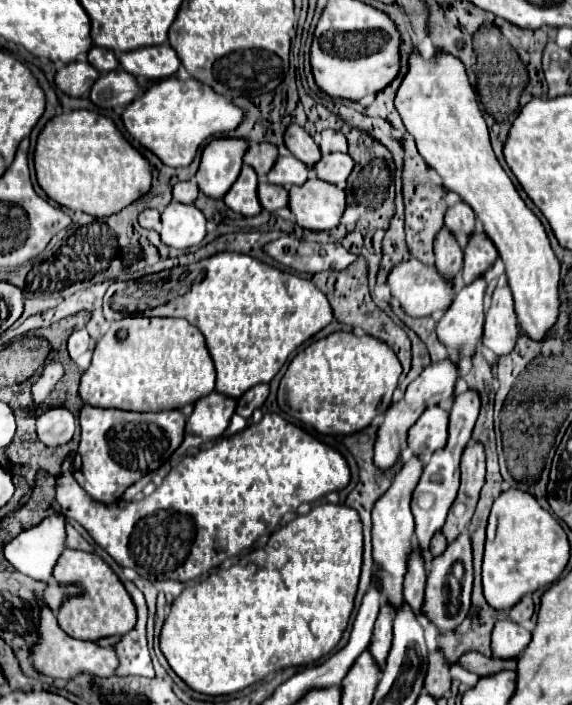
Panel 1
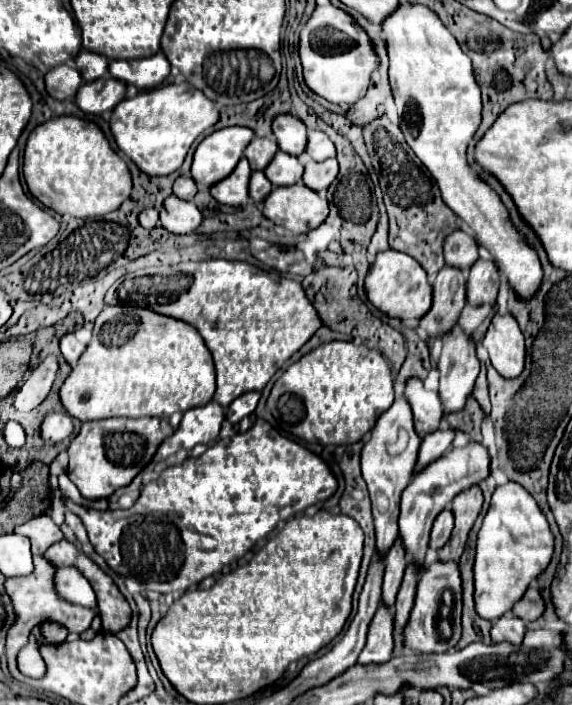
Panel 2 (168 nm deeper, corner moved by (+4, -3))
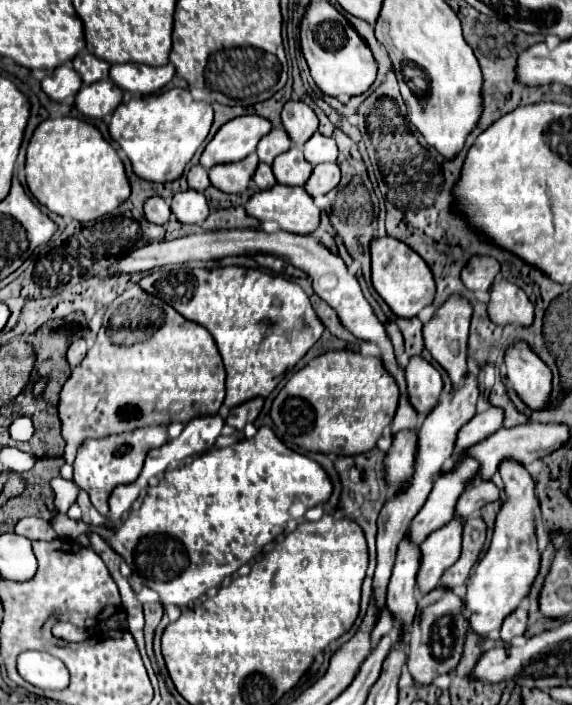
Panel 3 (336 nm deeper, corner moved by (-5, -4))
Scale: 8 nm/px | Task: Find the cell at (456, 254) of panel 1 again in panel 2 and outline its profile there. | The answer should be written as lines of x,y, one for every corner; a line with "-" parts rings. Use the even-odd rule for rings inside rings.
445,267
433,283
433,305
419,319
419,329
427,337
443,339
457,325
457,319
465,307
465,277
459,269

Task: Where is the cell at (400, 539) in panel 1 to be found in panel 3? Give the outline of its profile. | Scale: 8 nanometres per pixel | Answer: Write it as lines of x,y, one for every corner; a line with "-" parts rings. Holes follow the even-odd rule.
488,408
486,412
476,414
472,420
468,420
468,424
460,428
460,434
456,434
458,450
466,450
476,442
488,438
498,428
502,428
502,418
504,412
500,408

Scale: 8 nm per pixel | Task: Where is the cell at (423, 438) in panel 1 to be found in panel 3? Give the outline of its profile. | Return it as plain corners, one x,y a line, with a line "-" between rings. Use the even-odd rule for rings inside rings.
420,356
410,358
406,368
406,384
408,384
410,404
418,414
436,408
442,392
442,378
432,364
428,364

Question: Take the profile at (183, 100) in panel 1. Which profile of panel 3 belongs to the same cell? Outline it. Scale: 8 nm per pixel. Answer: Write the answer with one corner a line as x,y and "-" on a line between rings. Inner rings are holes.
172,88
168,92
160,92
160,94
148,94
148,96
140,96
140,98
132,98
128,104
120,104
114,114
112,114
112,122
110,122
110,136
112,140
116,140
120,144
120,148
126,152
126,156
132,162
134,172
150,182
172,182
176,178
182,176
186,164
192,160
192,156
196,154
196,150
200,148
200,144
206,140
210,126
214,122
214,110
212,104
206,100
194,100
190,90
184,88

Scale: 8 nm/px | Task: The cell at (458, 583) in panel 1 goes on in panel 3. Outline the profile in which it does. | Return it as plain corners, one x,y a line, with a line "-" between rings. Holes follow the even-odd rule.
438,586
418,602
416,618
408,636
408,660
406,668
412,674
416,684
428,686
438,674
444,674
458,666
464,652
466,640
466,618
464,618
464,600
452,590

